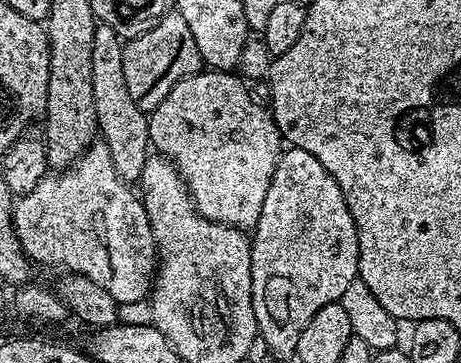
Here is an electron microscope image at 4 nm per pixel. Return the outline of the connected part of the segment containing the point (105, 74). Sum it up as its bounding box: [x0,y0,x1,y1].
[92,25,151,184]

